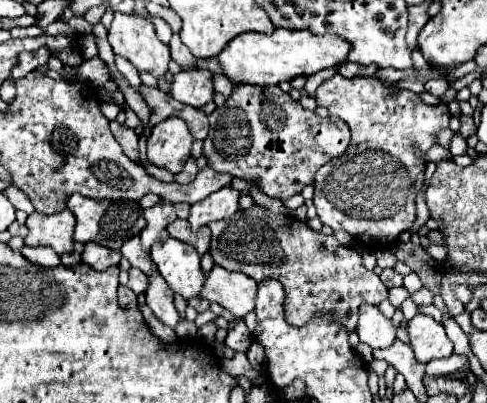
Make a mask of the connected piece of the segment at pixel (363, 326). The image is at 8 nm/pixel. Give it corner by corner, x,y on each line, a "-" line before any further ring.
362,304
360,306
360,320
356,326
356,334
360,342
368,344
370,348
388,348
396,340
396,326
390,318
386,318
378,306

